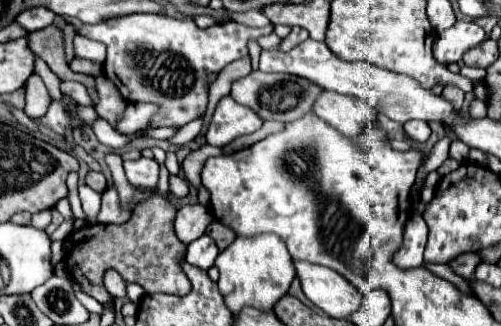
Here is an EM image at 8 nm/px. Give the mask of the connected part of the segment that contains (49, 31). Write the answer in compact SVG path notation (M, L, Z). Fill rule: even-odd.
M49 25L41 31L41 35L29 35L29 47L33 49L35 55L45 59L45 63L51 67L53 73L57 73L63 81L79 81L83 83L93 97L97 97L95 89L95 79L87 75L77 75L69 69L65 61L65 43L63 43L63 33L59 27Z

